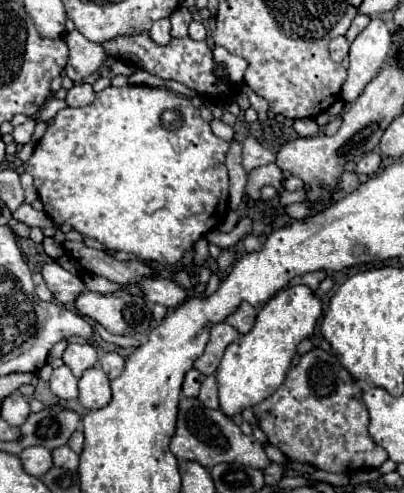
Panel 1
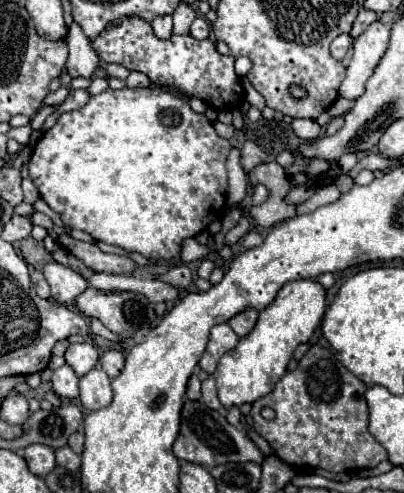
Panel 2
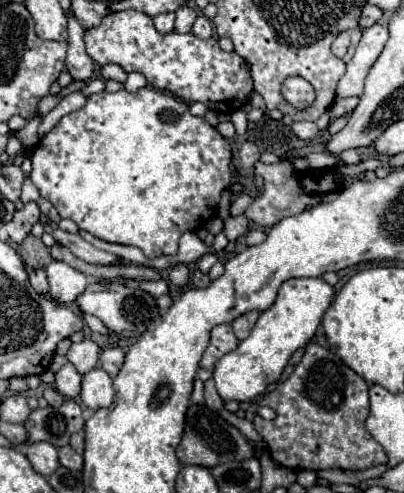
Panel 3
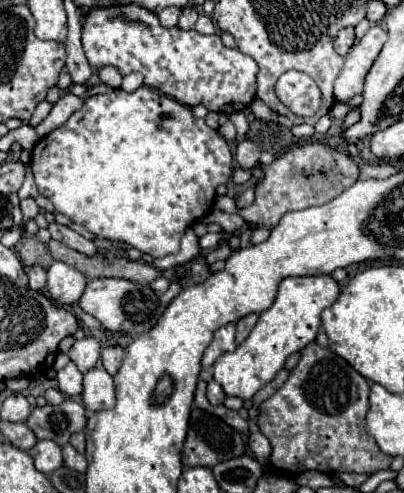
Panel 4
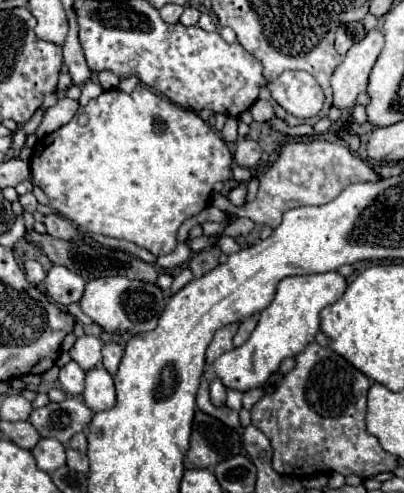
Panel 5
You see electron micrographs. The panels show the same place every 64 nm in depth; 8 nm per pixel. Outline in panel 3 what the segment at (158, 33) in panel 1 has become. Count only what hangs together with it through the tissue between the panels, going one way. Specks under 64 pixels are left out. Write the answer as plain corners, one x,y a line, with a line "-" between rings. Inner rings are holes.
164,12
164,14
158,14
154,18
154,24
160,32
172,32
174,30
174,20
176,20
174,12

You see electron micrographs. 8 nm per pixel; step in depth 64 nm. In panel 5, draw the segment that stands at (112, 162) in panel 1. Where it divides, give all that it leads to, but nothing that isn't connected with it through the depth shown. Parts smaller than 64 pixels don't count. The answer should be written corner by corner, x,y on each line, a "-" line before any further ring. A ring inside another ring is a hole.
138,84
134,88
134,92
130,92
130,94
126,94
126,92
118,90
118,88
106,90
98,98
90,100
86,106
78,108
76,116
68,124
64,124
56,132
52,132
52,134
48,134
48,136
44,136
44,138
40,138
36,142
34,156
32,156
32,162
30,162
30,170
32,170
34,182
44,190
44,194
50,200
50,206
56,212
60,212
62,216
66,216
68,220
72,220
74,224
78,224
80,228
84,228
88,232
130,240
130,242
150,250
154,256
168,254
168,252
172,252
176,248
176,232
178,232
180,224
186,218
198,214
202,208
206,208
210,204
210,194
212,194
214,184
216,182
224,182
224,180
228,180
232,176
232,168
230,166
232,166
232,152
228,150
226,142
196,112
180,108
178,104
174,104
168,98
152,92
144,84

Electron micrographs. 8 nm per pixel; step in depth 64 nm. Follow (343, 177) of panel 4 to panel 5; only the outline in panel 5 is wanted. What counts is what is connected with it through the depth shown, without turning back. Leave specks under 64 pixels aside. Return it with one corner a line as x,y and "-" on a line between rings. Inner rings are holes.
316,138
314,142
286,142
278,160
260,176
260,188
256,200
236,208
222,194
212,194
212,204
220,210
228,210
234,216
246,216
256,224
268,224
278,228
282,214
300,206
320,206
334,200
346,186
354,182
378,182
382,176
370,168
360,156
354,156
346,146
332,144
328,140

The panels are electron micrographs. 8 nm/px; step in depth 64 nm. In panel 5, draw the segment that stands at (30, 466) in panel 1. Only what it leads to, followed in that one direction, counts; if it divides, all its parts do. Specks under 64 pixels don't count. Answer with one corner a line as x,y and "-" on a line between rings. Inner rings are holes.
42,438
36,448
32,448
32,454
36,458
38,468
48,474
66,464
66,448
56,438

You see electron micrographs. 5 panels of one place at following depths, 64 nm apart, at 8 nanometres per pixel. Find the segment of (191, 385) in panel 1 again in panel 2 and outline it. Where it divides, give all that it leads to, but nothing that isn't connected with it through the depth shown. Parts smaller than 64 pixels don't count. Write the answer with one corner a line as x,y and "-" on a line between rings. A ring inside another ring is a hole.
192,374
190,382
188,382
188,392
186,392
188,400
200,400
202,392
200,392
200,378
196,374

